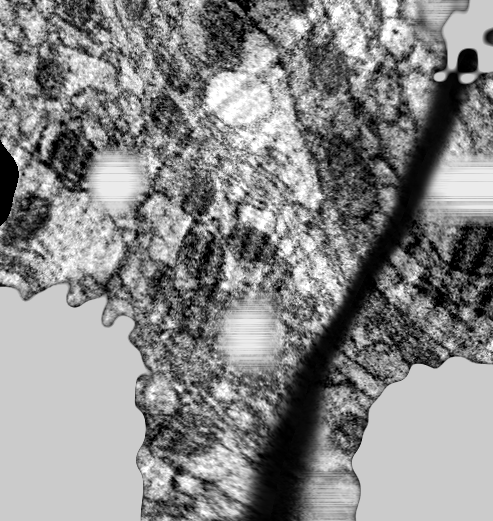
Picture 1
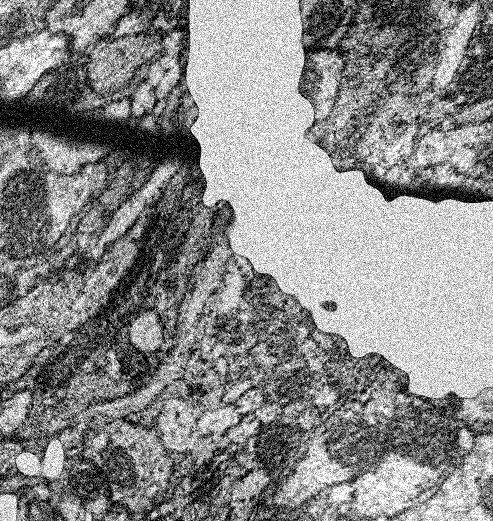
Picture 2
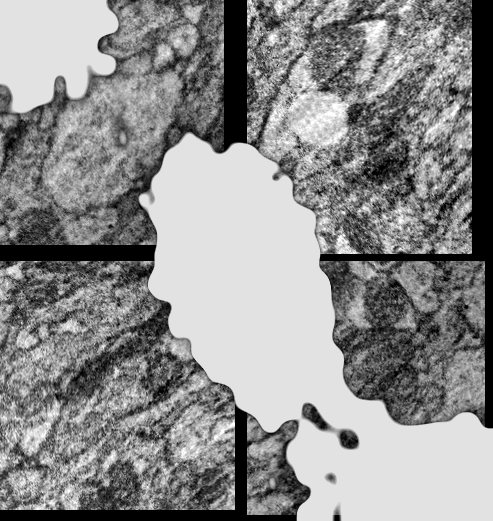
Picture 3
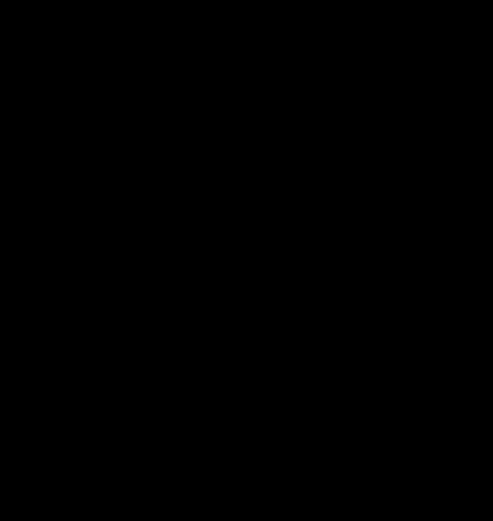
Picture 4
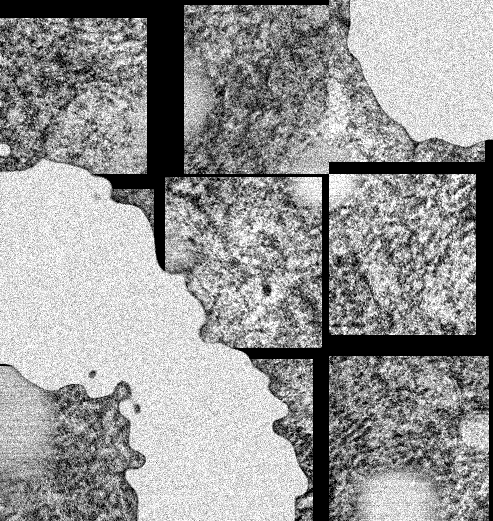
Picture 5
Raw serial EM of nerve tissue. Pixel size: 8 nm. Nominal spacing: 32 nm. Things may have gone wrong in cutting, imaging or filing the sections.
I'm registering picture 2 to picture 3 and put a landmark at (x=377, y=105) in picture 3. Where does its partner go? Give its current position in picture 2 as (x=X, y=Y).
(x=339, y=136)

